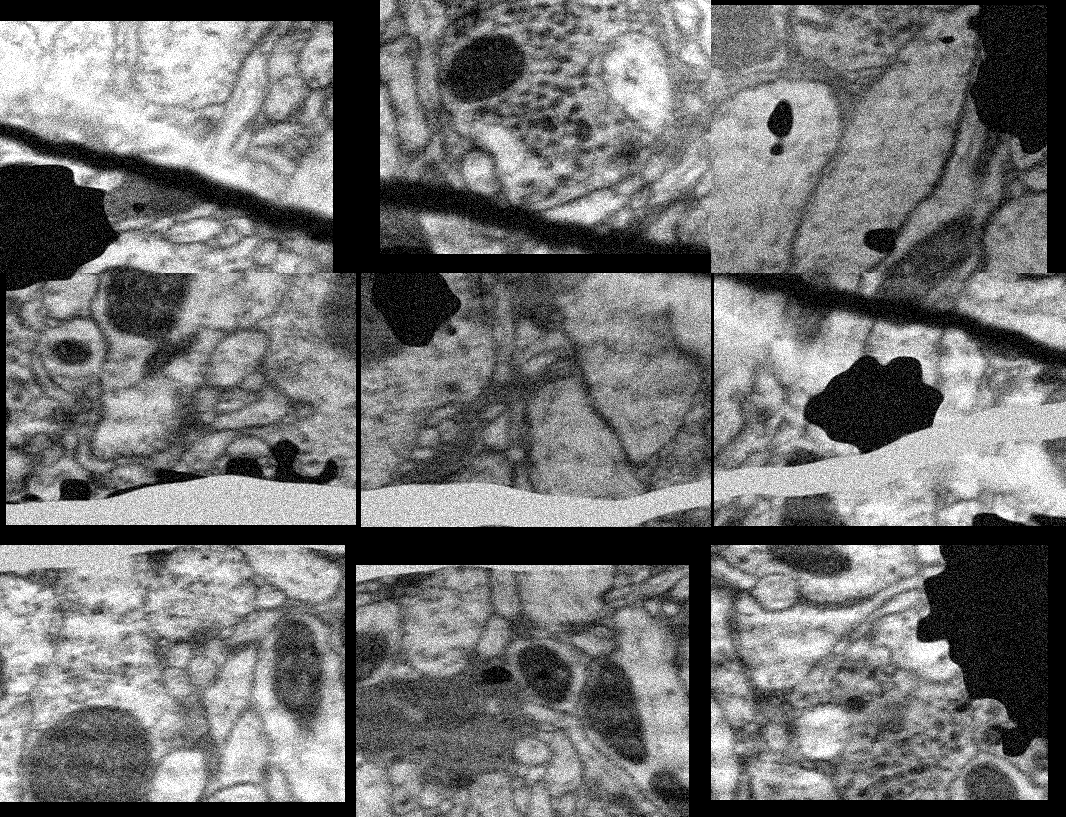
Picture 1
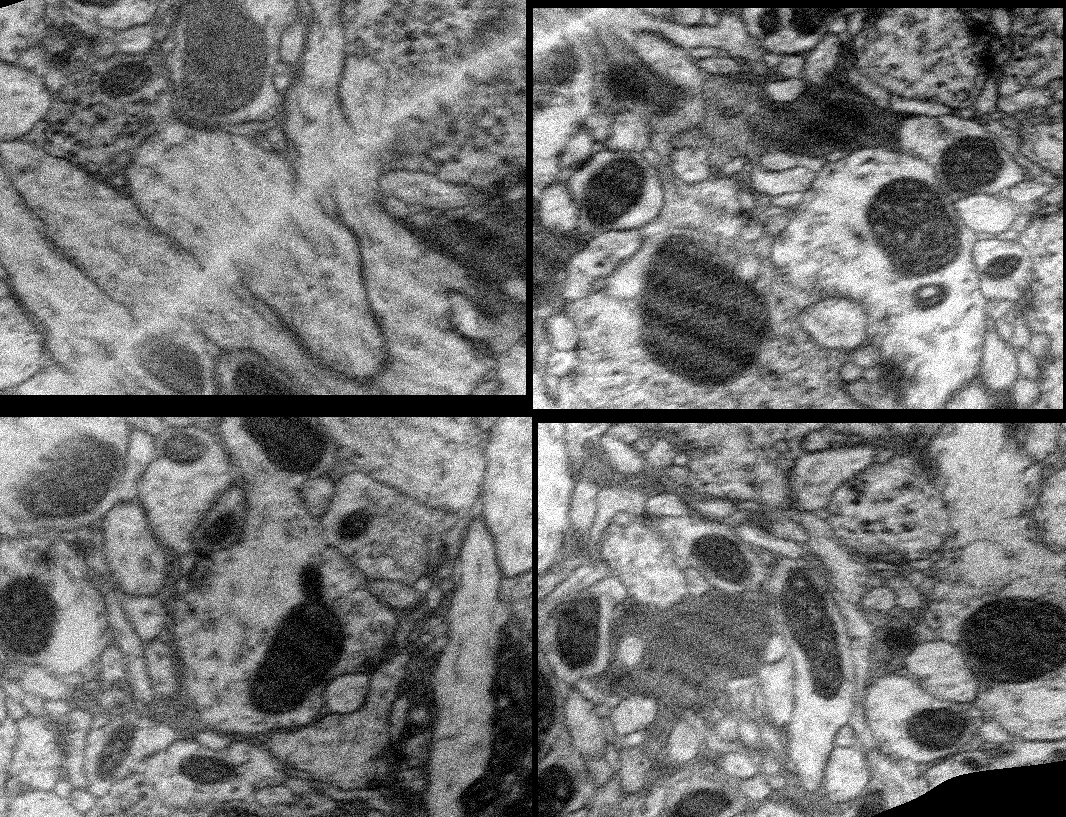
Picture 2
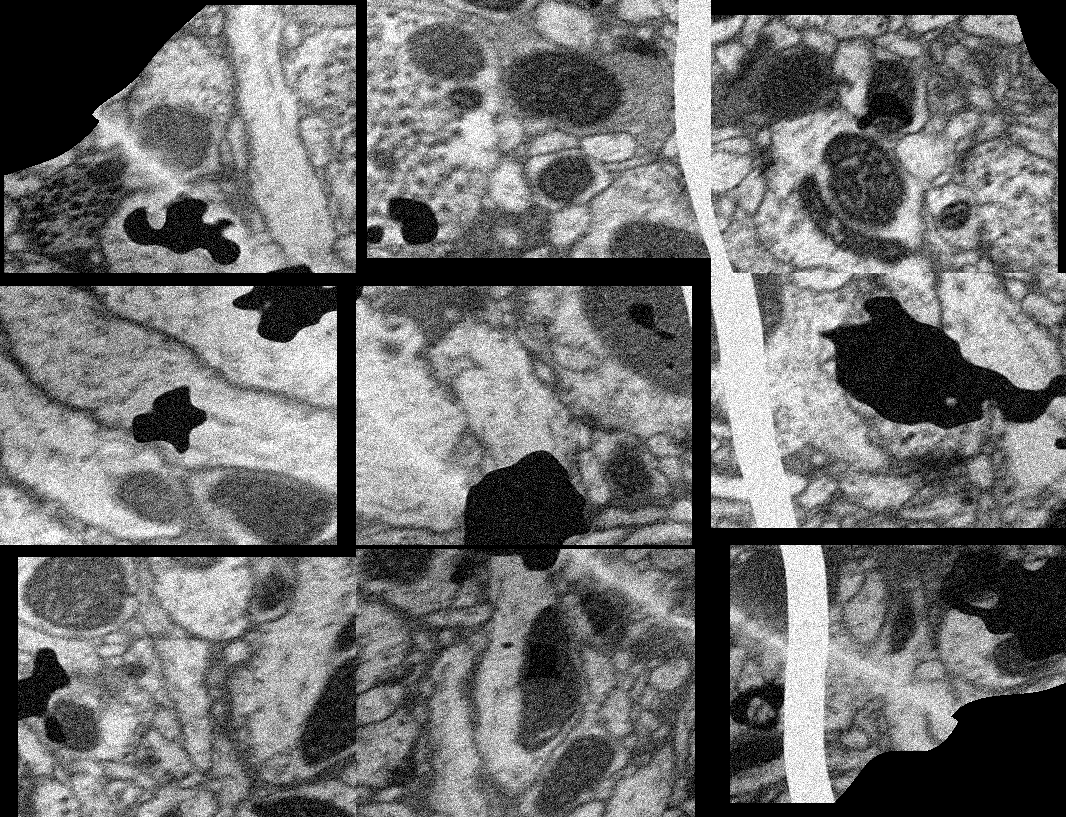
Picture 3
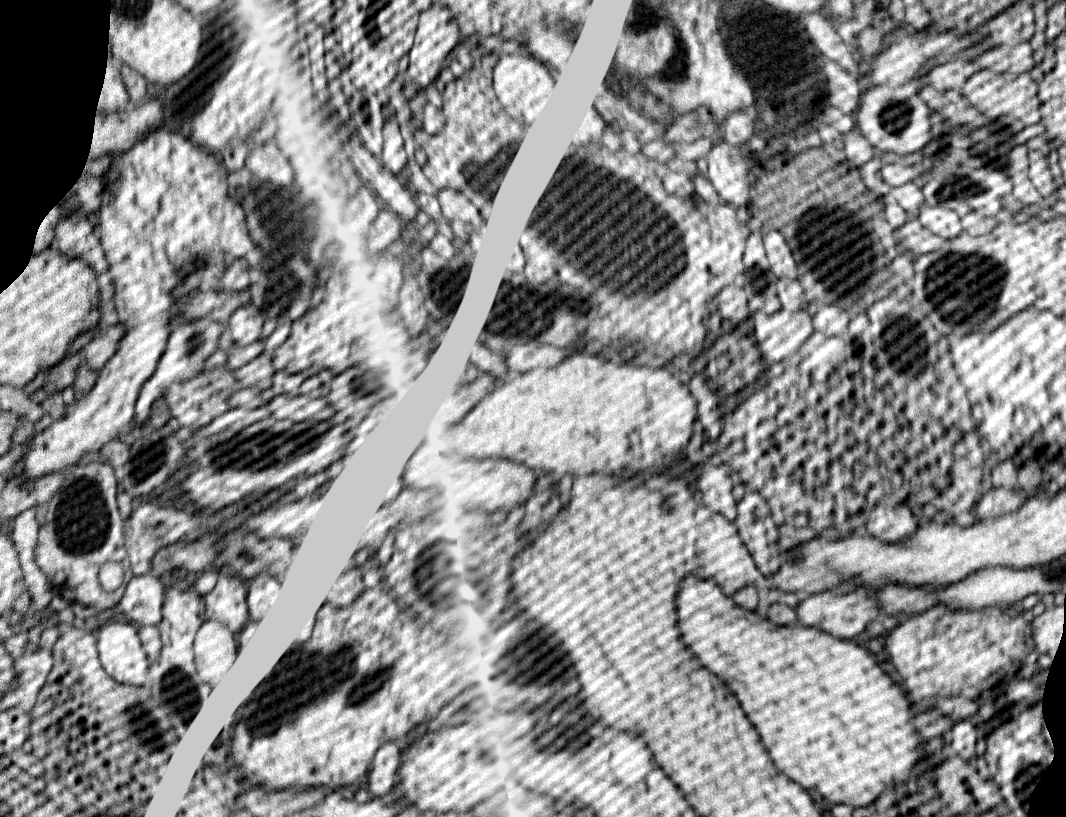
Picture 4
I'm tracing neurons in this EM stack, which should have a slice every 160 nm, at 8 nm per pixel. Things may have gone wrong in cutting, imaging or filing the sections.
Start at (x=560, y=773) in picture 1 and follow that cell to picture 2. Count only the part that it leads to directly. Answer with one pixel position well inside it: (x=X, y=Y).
(x=584, y=727)

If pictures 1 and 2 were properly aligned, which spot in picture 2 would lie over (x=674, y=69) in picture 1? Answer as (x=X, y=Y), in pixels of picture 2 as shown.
(x=316, y=107)

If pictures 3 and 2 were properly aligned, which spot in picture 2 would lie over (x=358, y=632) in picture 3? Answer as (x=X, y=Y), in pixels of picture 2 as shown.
(x=348, y=599)

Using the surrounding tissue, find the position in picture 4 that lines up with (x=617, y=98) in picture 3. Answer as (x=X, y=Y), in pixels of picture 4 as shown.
(x=822, y=225)

